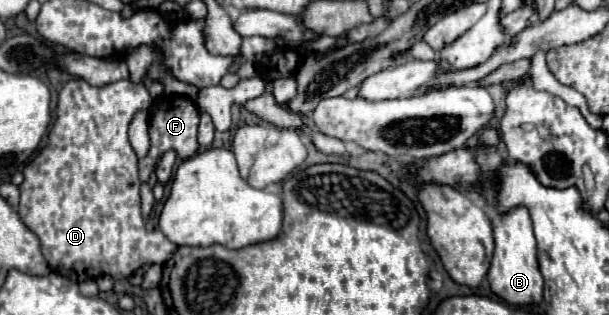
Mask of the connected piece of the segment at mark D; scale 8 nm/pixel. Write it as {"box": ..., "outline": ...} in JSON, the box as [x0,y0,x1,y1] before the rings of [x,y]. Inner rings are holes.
{"box":[17,78,177,294],"outline":[[[75,78],[75,80],[69,80],[63,90],[59,92],[59,100],[57,100],[57,120],[49,132],[49,142],[47,146],[41,150],[41,154],[23,170],[23,184],[19,186],[21,190],[21,202],[19,202],[19,208],[17,208],[17,214],[21,218],[21,222],[33,232],[37,234],[39,242],[41,242],[41,252],[47,260],[47,264],[51,266],[53,272],[65,276],[65,278],[71,278],[73,282],[83,282],[87,278],[99,278],[103,274],[109,274],[115,278],[115,292],[119,294],[127,294],[131,284],[127,282],[127,276],[133,274],[139,266],[143,264],[163,264],[167,262],[167,258],[171,258],[171,254],[175,254],[177,250],[177,244],[173,244],[161,230],[151,230],[147,232],[145,230],[145,222],[143,222],[143,216],[141,216],[141,208],[139,208],[139,178],[137,178],[137,156],[133,152],[133,148],[129,150],[129,140],[127,140],[127,126],[133,118],[133,114],[137,110],[147,110],[151,106],[153,98],[151,94],[147,92],[145,84],[133,84],[131,80],[119,80],[119,82],[113,82],[113,84],[107,84],[107,86],[91,86],[87,84],[85,80],[81,78]]]}

